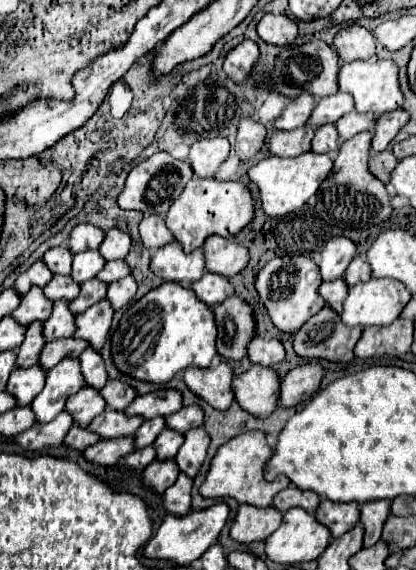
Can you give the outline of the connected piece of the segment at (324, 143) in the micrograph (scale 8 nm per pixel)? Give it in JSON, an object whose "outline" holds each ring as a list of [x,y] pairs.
{"outline":[[[323,124],[313,138],[313,152],[337,152],[339,150],[339,132],[335,124]]]}

